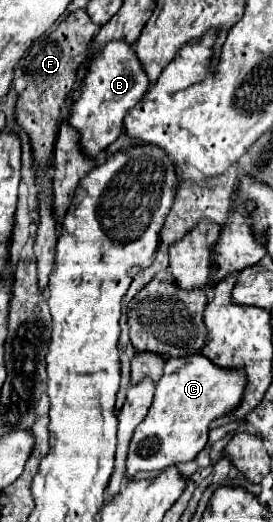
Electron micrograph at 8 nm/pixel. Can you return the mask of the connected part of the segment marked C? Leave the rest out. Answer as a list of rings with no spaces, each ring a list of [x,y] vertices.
[[[189,355],[183,361],[181,357],[167,359],[163,377],[155,389],[153,405],[147,417],[133,431],[127,451],[125,477],[133,479],[137,471],[163,471],[169,465],[193,461],[207,445],[209,423],[219,415],[233,411],[235,403],[241,403],[243,387],[243,371],[219,369],[203,355]]]

